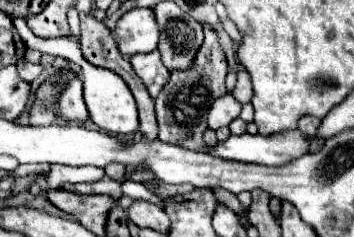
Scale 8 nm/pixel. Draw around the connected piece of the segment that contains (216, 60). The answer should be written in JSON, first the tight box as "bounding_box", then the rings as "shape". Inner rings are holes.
{"bounding_box":[156,26,228,154],"shape":[[[204,26],[204,34],[206,34],[204,44],[202,44],[192,68],[186,72],[182,72],[182,70],[172,72],[170,82],[164,86],[164,90],[156,98],[156,118],[158,118],[158,128],[160,128],[160,136],[158,136],[160,142],[168,142],[168,144],[176,144],[186,150],[208,154],[210,150],[206,148],[204,138],[202,138],[208,128],[206,116],[208,116],[212,102],[226,94],[224,76],[228,72],[228,64],[226,64],[222,48],[218,44],[216,32],[210,26]]]}

